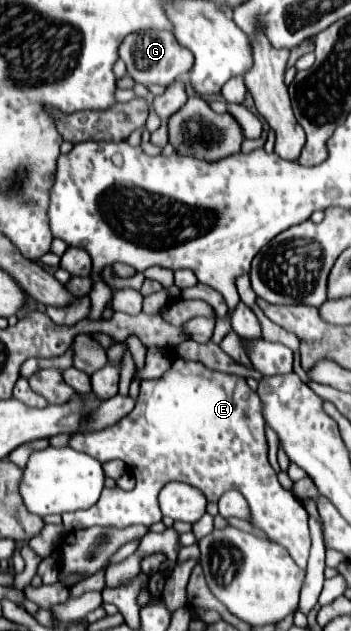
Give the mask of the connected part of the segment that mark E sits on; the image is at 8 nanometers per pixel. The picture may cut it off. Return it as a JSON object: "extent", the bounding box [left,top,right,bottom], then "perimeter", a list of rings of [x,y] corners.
{"extent":[63,357,311,569],"perimeter":[[[175,357],[173,367],[151,385],[151,381],[141,383],[141,393],[137,399],[135,409],[125,415],[115,425],[109,425],[105,429],[97,431],[85,431],[75,433],[69,439],[69,447],[91,453],[99,461],[111,461],[121,459],[131,467],[131,473],[137,479],[137,485],[133,491],[103,491],[99,501],[85,509],[85,511],[73,511],[63,515],[63,525],[67,531],[73,529],[85,529],[85,527],[115,527],[125,529],[129,525],[153,525],[161,521],[161,511],[157,505],[157,495],[163,485],[169,481],[183,481],[199,489],[209,501],[217,501],[223,491],[237,489],[243,493],[243,497],[249,503],[251,511],[251,525],[261,529],[271,541],[281,543],[289,555],[295,559],[295,563],[303,569],[307,569],[307,559],[311,551],[311,535],[307,525],[307,511],[301,505],[297,497],[293,497],[287,489],[281,487],[277,481],[277,473],[267,461],[267,439],[265,439],[265,421],[261,417],[261,399],[255,391],[251,391],[243,377],[237,375],[225,375],[219,371],[211,371],[201,363],[195,361],[183,361]]]}

